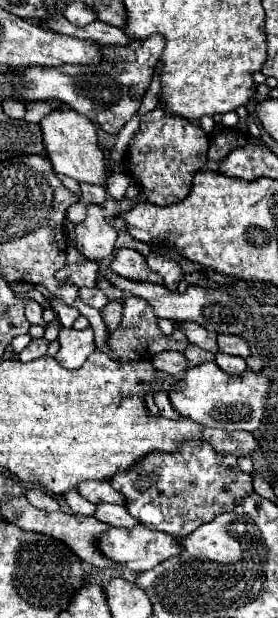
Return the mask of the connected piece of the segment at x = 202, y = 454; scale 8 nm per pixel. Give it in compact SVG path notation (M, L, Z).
M182 442L176 452L152 452L148 458L142 458L132 468L118 472L110 478L110 484L126 498L126 510L144 526L152 530L160 530L166 534L172 534L176 538L184 538L186 534L192 534L194 528L198 528L204 522L210 522L218 514L224 514L232 510L232 506L240 500L252 494L252 474L246 474L238 468L234 456L222 456L218 454L208 442Z

